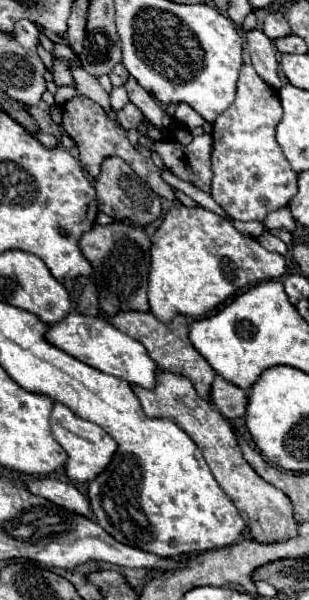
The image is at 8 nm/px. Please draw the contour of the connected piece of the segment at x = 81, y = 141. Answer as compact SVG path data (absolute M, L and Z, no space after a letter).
M78 95L78 97L70 99L70 101L66 101L62 127L64 127L64 131L76 141L78 151L80 151L80 163L84 165L84 169L88 171L88 175L98 177L102 161L104 161L106 157L114 157L114 155L116 155L116 157L124 159L133 171L154 189L156 195L178 203L178 199L176 199L176 195L174 195L174 189L160 177L160 169L154 165L152 159L140 155L140 153L130 145L130 141L128 141L128 137L126 137L126 133L124 133L124 127L122 127L118 121L112 121L112 119L106 115L106 111L104 111L98 103L94 103L92 99L88 99L88 97L84 97L84 95Z

